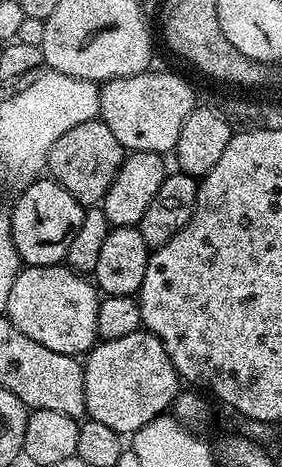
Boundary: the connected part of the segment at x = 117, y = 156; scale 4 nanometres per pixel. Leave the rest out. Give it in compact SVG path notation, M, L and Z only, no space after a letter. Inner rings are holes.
M96 120L77 124L77 128L69 128L65 136L57 136L53 148L49 148L45 170L57 184L61 184L61 188L65 188L65 192L69 192L69 196L73 196L84 208L99 206L109 192L109 184L113 184L124 157L125 151L121 140L113 136L113 131L103 121Z

